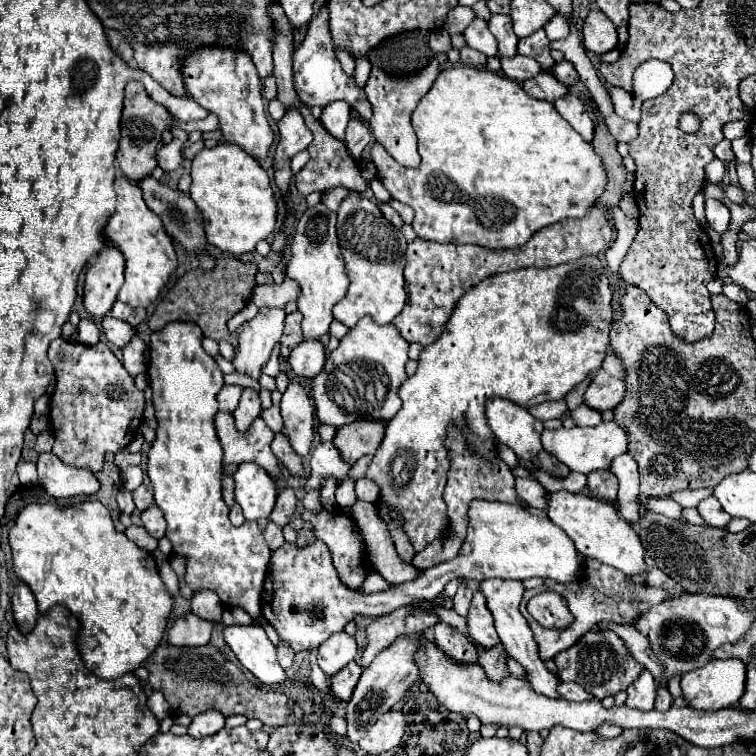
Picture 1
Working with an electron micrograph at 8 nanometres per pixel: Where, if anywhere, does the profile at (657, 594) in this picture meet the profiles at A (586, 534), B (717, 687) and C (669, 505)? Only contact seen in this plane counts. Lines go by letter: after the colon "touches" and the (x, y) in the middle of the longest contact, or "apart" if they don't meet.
A: touches (607, 565)
B: apart
C: apart

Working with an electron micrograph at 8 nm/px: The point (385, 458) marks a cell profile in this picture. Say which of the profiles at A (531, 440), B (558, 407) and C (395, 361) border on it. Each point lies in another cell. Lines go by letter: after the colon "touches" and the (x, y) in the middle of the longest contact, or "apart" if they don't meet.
A: touches (499, 397)
B: touches (545, 401)
C: touches (400, 398)

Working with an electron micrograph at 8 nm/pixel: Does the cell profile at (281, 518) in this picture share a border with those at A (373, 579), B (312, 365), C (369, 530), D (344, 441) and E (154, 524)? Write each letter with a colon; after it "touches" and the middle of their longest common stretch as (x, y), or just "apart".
A: apart
B: apart
C: apart
D: apart
E: apart

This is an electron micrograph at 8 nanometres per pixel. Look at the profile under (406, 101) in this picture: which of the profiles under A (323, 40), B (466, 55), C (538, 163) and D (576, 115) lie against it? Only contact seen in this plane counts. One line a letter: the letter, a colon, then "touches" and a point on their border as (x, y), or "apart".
A: touches (369, 103)
B: apart
C: touches (414, 132)
D: apart

